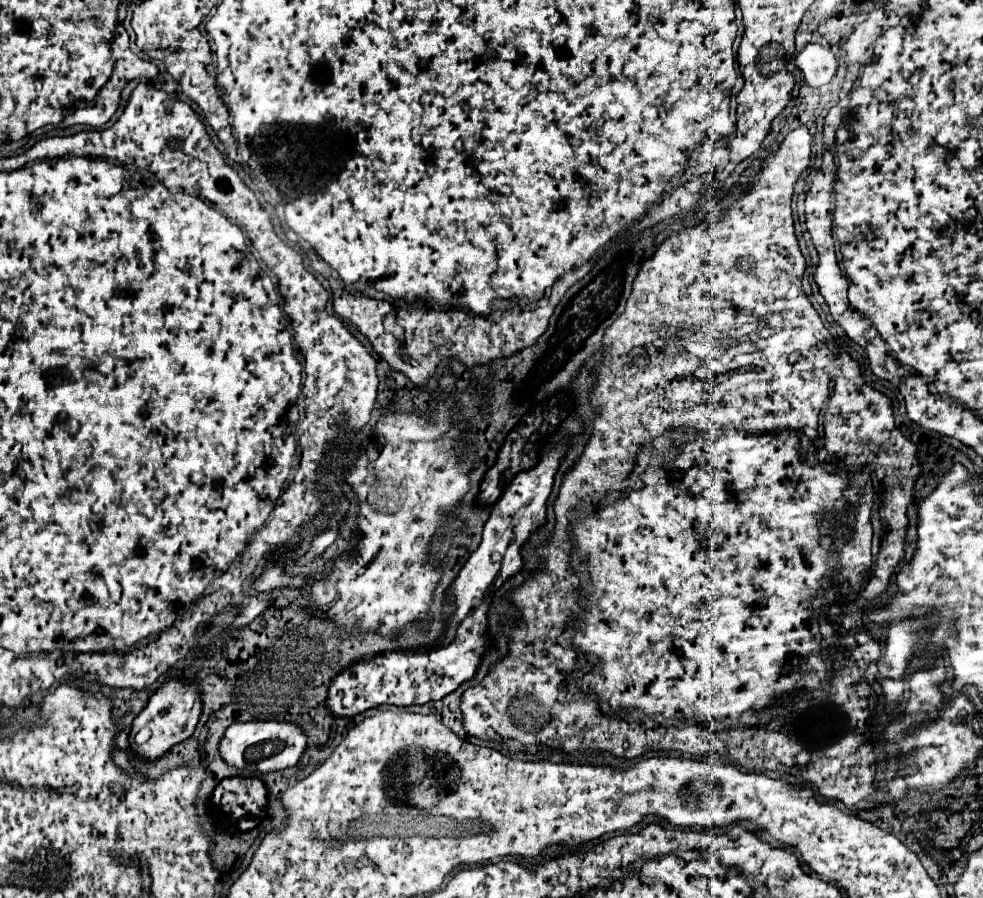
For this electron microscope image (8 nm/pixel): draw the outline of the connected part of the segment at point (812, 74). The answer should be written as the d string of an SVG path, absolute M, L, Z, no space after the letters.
M814 43L806 45L804 51L796 55L794 63L802 71L804 81L810 87L820 87L830 83L830 79L836 75L838 69L838 61L832 55L832 51Z

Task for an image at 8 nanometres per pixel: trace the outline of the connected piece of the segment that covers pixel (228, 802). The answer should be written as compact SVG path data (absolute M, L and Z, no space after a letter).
M230 777L214 789L212 805L222 809L234 827L250 831L268 817L268 789L258 777Z

